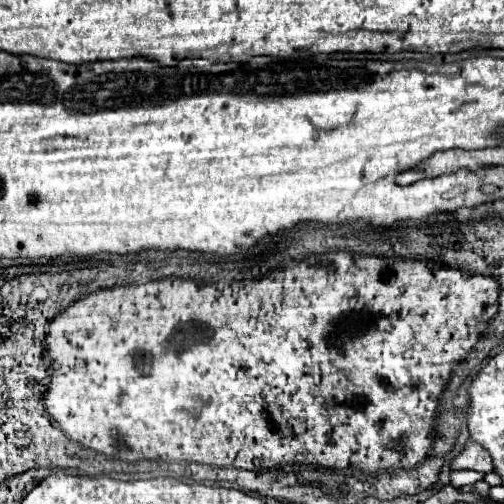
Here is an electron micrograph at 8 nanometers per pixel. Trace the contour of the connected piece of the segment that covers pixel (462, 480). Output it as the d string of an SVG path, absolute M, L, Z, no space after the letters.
M452 471L450 475L450 485L454 487L464 487L464 485L472 485L476 481L480 481L484 475L476 473L476 471Z

